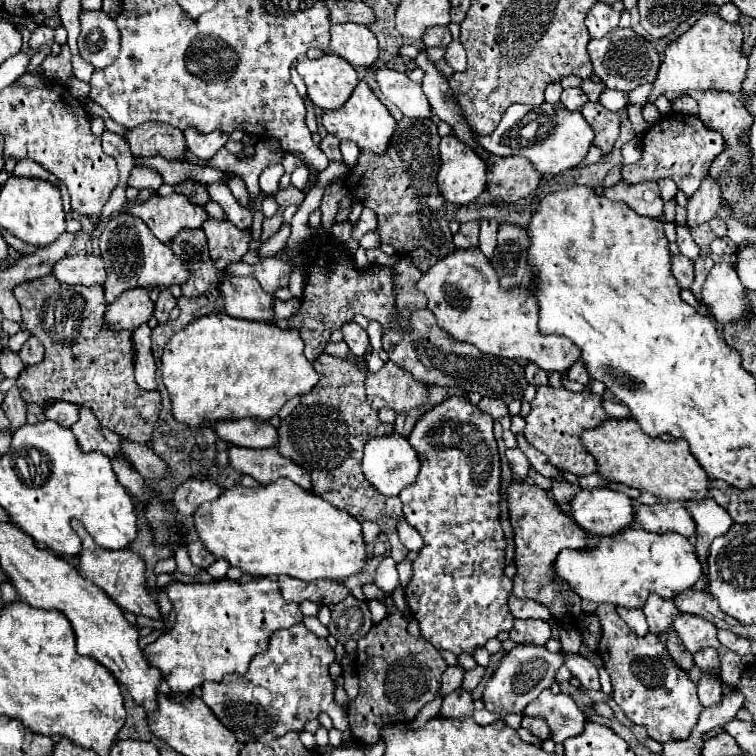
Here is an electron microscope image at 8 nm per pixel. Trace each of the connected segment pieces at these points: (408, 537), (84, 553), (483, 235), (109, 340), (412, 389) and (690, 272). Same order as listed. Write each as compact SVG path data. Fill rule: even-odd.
M404 517L398 519L398 537L402 541L402 545L410 551L420 551L422 549L422 537L418 535L416 529L412 529L408 525L408 521Z
M70 521L70 525L82 541L82 551L78 555L80 575L84 579L92 581L94 585L98 585L100 589L104 589L122 611L128 611L128 613L134 613L134 615L144 615L146 613L146 617L150 617L150 619L160 619L158 605L150 599L148 589L144 585L144 561L142 561L142 557L138 557L138 553L132 553L130 549L122 549L122 551L102 549L86 533L86 529L82 527L80 521Z
M484 219L480 223L480 245L478 249L490 259L492 257L492 251L496 247L496 231L498 231L498 223L496 221L488 221Z
M48 275L48 277L40 277L34 281L24 281L22 285L16 285L14 297L22 309L22 325L32 335L36 335L46 349L46 357L42 359L42 363L34 367L26 367L16 379L16 387L20 389L22 399L26 403L36 403L36 405L44 405L46 399L84 405L96 415L102 427L130 441L146 443L152 437L154 421L158 419L160 409L162 409L160 393L146 391L138 387L138 383L134 381L132 333L130 331L110 331L104 327L104 315L108 309L108 303L104 299L104 287L102 285L90 285L90 287L66 285L66 283L58 283L54 275Z
M344 341L338 343L329 342L324 349L324 353L333 355L336 357L342 357L342 359L350 359L364 375L366 375L366 381L364 381L364 387L366 387L366 401L372 409L380 411L384 407L388 409L394 409L396 413L404 413L408 409L416 409L420 405L426 405L428 403L428 387L424 381L418 381L412 377L412 373L408 373L406 369L402 369L400 365L392 363L392 361L386 361L384 367L378 371L378 373L372 373L366 365L366 361L362 357L355 356L348 348Z
M674 255L674 277L680 285L680 289L690 289L690 285L694 283L694 265L688 257L684 255Z

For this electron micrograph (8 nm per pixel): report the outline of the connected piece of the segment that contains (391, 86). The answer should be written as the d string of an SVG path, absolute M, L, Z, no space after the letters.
M376 67L374 79L388 101L392 101L400 111L410 119L426 119L430 117L430 103L422 93L420 83L408 79L408 75L400 71L392 71L388 67Z

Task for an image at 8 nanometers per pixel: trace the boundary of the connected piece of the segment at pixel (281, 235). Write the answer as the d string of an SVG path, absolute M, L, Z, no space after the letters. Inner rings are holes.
M282 225L280 231L278 231L274 237L270 237L270 239L260 247L262 257L270 257L270 255L274 255L274 253L286 243L288 237L290 237L290 225Z

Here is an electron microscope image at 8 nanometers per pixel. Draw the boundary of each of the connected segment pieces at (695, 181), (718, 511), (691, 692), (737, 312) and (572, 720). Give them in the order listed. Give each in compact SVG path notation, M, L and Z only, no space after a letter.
M674 113L670 117L654 123L642 141L642 159L634 165L622 167L622 179L626 183L642 183L642 181L658 181L662 177L670 177L678 189L690 197L700 183L708 175L708 167L712 159L722 151L724 139L718 131L710 131L702 125L696 115L680 115Z
M710 497L700 501L688 501L686 509L692 513L692 519L696 523L696 555L698 561L704 563L708 559L708 549L712 541L726 533L734 521Z
M602 603L596 609L602 625L602 637L596 647L596 655L602 659L610 681L612 699L626 713L626 717L648 729L648 735L658 743L688 739L698 723L702 705L696 695L696 685L690 677L672 661L666 645L652 633L636 637L628 625L618 617L616 607Z
M720 263L712 267L702 287L702 299L720 323L728 323L748 313L744 291L746 287L742 287L734 267L728 263Z
M548 689L542 691L540 697L534 699L524 709L524 715L542 717L548 723L548 727L552 731L550 739L556 745L560 745L568 737L574 737L574 735L582 733L584 721L586 721L584 713L580 709L576 709L570 695L564 695L564 693L552 695Z

